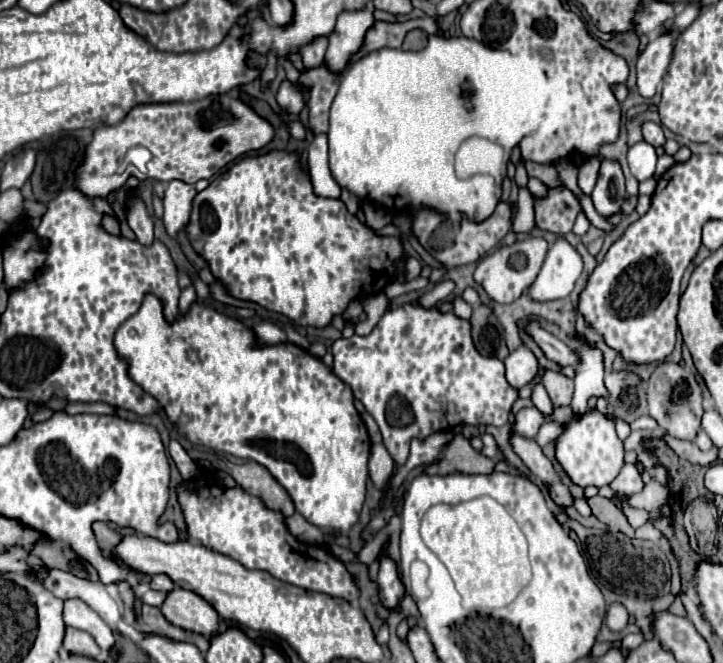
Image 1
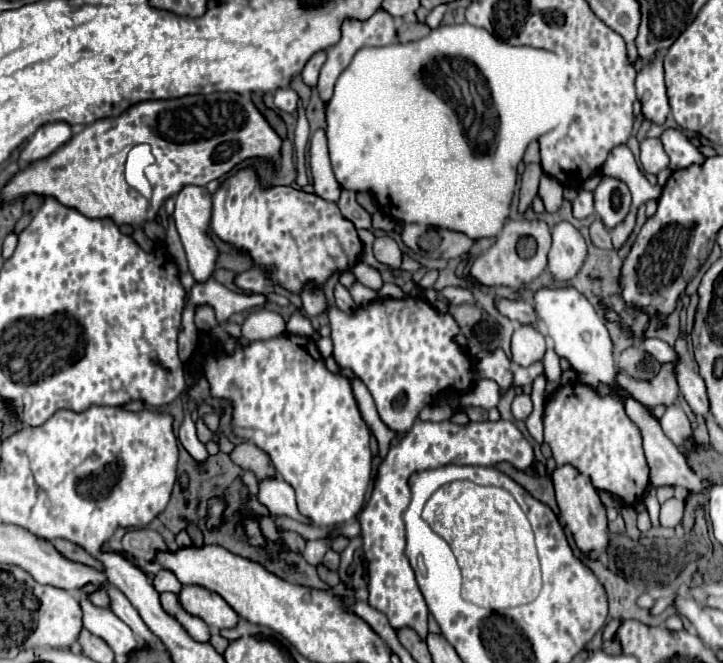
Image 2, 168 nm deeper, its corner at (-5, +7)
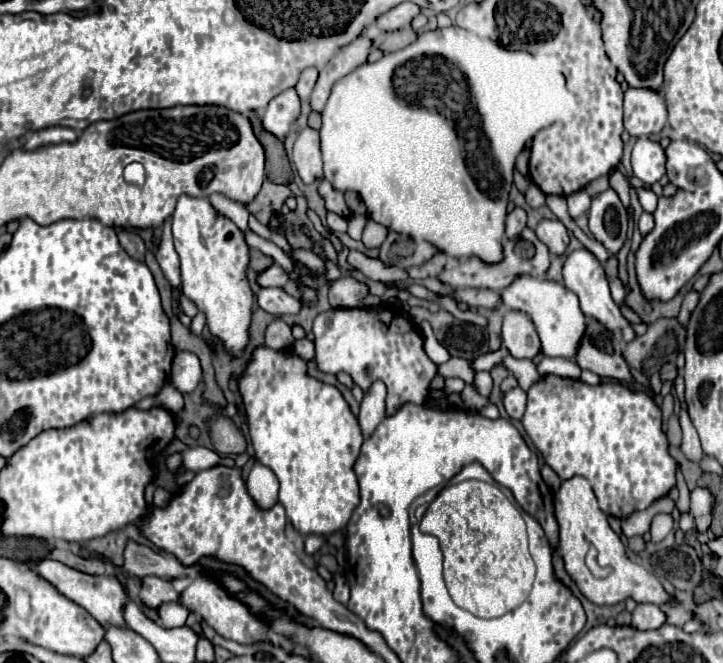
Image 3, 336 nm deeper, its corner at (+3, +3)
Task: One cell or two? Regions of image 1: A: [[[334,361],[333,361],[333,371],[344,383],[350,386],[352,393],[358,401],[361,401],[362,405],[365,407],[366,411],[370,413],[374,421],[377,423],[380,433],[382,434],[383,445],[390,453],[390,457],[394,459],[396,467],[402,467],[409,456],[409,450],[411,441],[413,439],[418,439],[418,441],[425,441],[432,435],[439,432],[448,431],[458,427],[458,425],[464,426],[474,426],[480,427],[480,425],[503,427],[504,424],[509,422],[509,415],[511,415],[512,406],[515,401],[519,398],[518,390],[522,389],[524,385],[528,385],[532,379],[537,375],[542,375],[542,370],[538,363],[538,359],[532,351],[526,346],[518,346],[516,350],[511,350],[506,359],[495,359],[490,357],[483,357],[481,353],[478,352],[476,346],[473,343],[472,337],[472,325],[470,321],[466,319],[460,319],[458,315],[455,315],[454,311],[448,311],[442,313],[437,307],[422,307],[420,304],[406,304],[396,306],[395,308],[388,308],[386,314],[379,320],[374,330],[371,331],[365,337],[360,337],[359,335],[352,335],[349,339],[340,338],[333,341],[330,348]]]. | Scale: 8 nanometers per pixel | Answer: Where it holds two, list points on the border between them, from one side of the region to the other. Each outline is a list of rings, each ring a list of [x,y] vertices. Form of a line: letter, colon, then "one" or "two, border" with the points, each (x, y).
A: two, border (503, 360), (505, 379), (517, 390)

